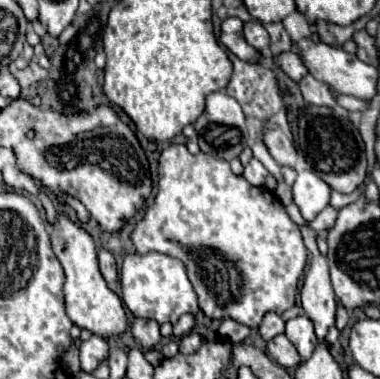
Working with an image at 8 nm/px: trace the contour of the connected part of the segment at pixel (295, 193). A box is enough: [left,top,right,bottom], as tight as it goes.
[292,171,330,221]

